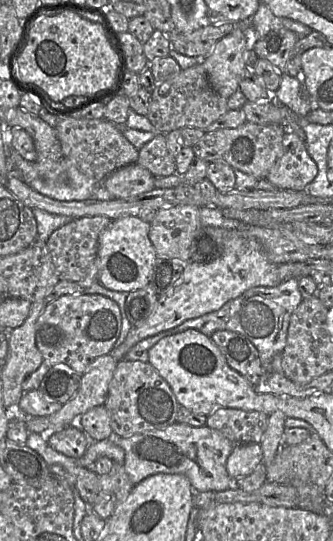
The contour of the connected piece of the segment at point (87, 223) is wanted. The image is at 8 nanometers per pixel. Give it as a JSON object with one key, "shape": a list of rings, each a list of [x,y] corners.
{"shape":[[[91,216],[72,219],[53,231],[46,246],[60,280],[69,280],[88,288],[98,280],[98,239],[101,232],[111,223],[106,216]]]}

